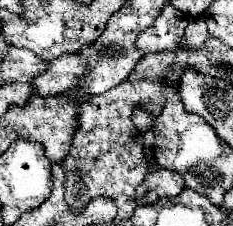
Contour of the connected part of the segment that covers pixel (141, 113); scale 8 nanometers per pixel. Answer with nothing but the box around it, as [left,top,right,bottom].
[132,106,154,132]

